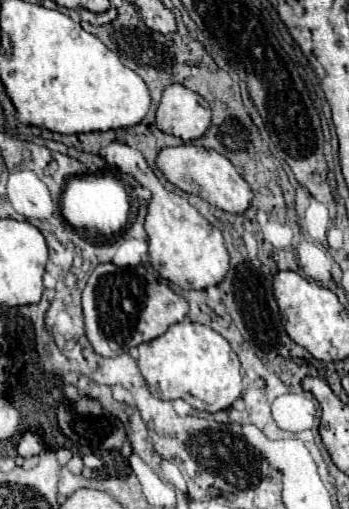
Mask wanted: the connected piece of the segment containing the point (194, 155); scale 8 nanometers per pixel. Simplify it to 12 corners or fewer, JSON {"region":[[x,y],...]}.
{"region":[[202,145],[164,147],[156,167],[186,193],[244,213],[250,185]]}

